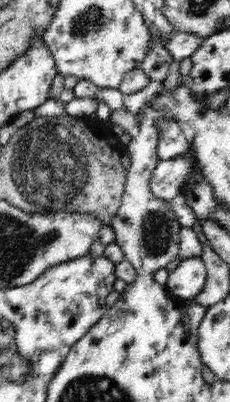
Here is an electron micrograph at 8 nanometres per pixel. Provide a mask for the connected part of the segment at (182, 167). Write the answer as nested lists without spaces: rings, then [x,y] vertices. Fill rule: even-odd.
[[[192,144],[189,147],[188,153],[174,159],[161,160],[157,164],[149,184],[155,197],[169,202],[181,194],[183,186],[190,180],[198,165],[195,148]]]

